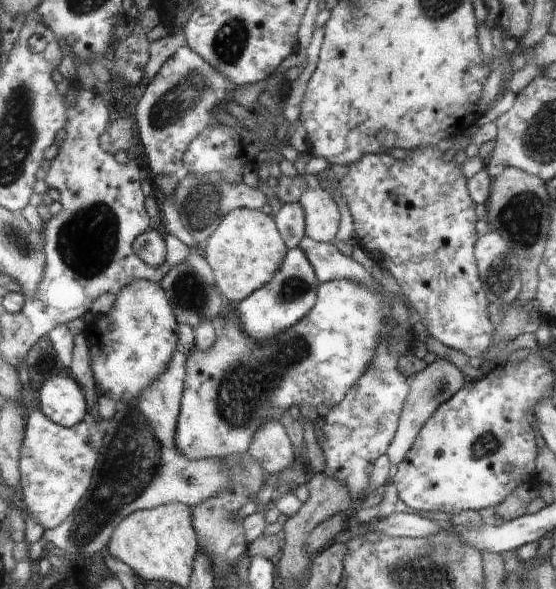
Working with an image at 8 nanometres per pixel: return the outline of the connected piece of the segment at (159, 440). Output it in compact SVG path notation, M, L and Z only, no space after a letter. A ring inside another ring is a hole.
M175 352L169 367L149 385L143 396L131 404L121 402L120 408L106 423L105 440L87 493L77 503L69 520L56 530L46 530L44 539L31 548L32 561L38 561L49 549L62 554L100 555L103 547L109 544L113 529L137 510L177 502L194 507L235 487L249 488L257 493L265 471L261 463L247 452L239 467L235 467L234 462L226 459L191 459L177 449L175 435L181 411L183 379L186 379L185 355Z

